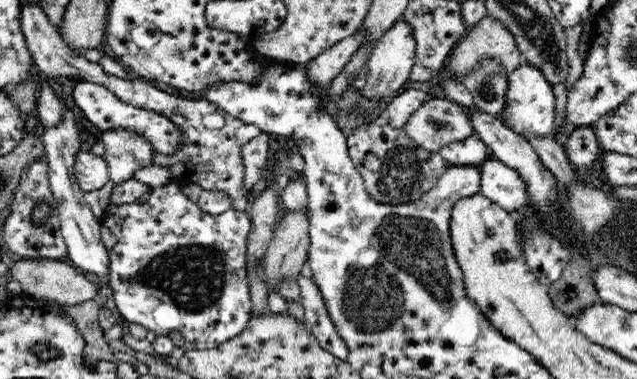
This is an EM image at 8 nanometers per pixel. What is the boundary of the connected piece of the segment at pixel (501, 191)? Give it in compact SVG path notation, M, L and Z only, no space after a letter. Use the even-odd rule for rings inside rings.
M496 158L479 165L482 172L479 198L488 198L506 211L514 211L527 202L528 183L515 168L506 167Z

